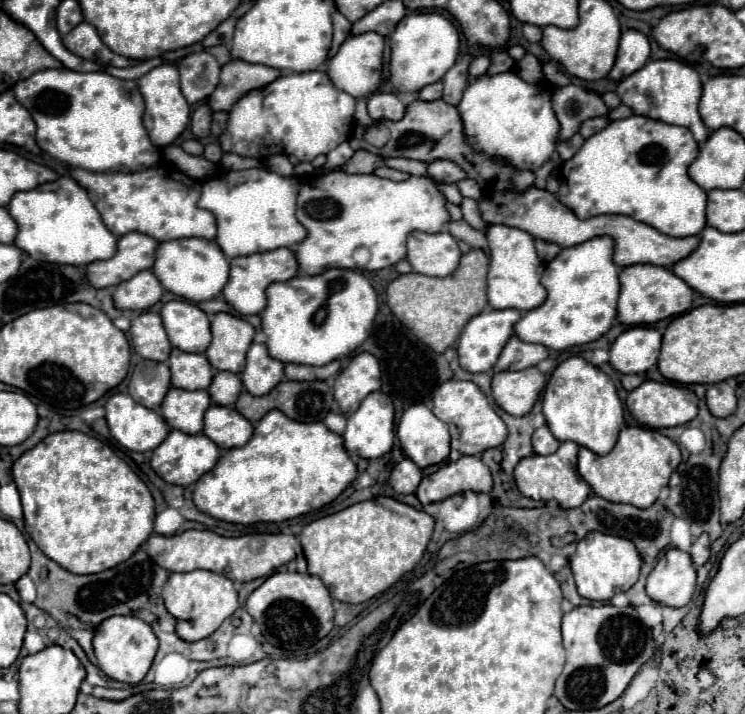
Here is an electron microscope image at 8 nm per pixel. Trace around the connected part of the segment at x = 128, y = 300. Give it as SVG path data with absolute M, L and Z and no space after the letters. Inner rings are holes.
M151 269L137 273L129 281L123 281L113 291L113 301L117 309L139 309L145 311L155 305L163 295L161 281Z

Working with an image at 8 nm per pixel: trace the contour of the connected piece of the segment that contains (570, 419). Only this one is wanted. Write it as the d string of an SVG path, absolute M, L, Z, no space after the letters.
M569 357L553 371L543 393L543 415L557 441L575 441L597 455L605 455L613 449L623 427L623 403L615 383L581 357Z

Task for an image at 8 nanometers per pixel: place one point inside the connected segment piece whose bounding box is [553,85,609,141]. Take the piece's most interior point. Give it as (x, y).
(573, 104)

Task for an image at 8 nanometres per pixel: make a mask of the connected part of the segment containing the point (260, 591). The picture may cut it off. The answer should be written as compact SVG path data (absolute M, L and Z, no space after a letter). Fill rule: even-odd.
M277 571L249 595L245 607L255 623L261 627L267 643L285 651L299 651L309 649L333 629L331 601L333 599L319 577Z

